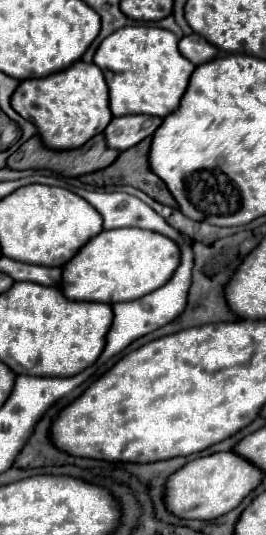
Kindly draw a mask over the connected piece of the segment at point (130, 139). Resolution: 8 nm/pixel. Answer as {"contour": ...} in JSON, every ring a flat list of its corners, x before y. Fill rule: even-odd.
{"contour":[[120,116,112,118,104,130,106,144,116,150,126,150,136,146,146,136,152,136,154,130,162,124,158,116]]}

